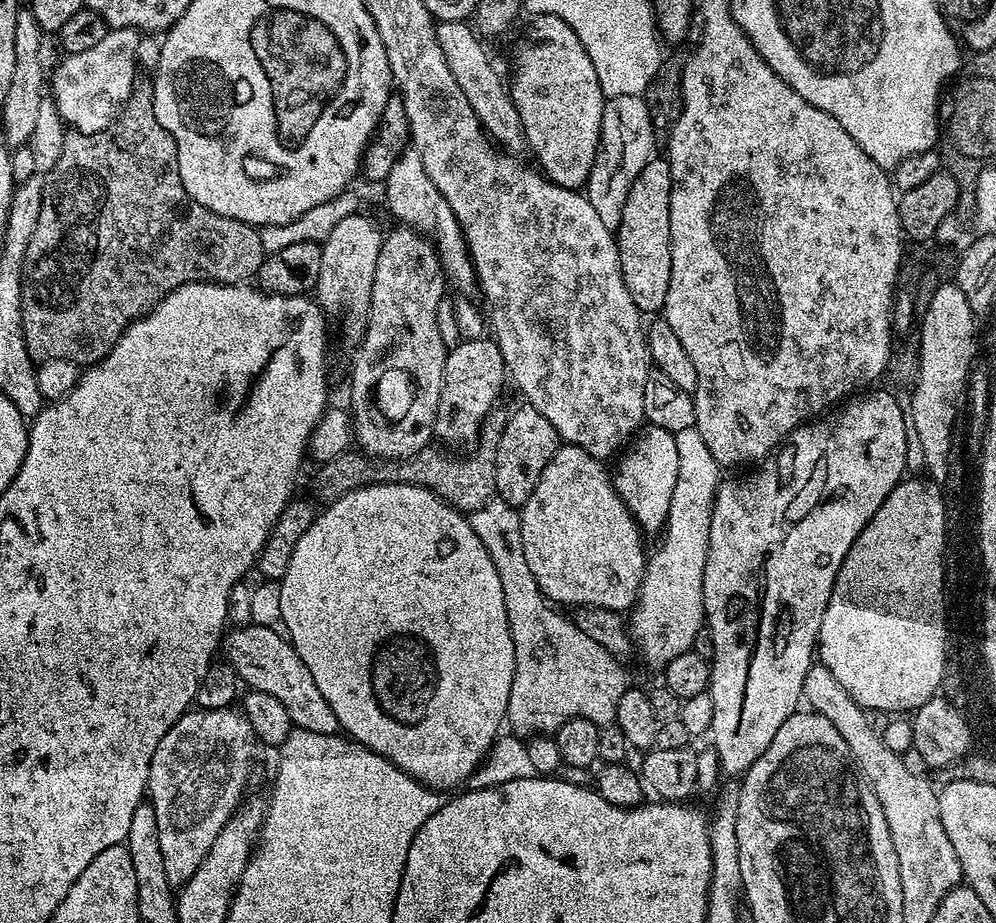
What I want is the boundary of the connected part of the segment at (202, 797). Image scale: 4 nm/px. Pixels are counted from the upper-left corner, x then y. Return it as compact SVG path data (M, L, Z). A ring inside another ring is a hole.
M189 710L184 713L174 726L158 742L158 750L154 750L154 758L150 762L148 775L148 791L150 803L154 810L154 818L158 818L158 846L162 846L162 862L166 868L166 878L173 886L179 886L191 878L194 870L202 866L202 858L214 846L218 834L222 834L222 826L241 803L240 791L248 778L248 767L252 764L252 742L254 735L251 722L243 711L229 710Z

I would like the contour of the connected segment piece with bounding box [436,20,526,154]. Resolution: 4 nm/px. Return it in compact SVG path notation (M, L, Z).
M441 20L436 24L436 37L438 46L442 46L442 54L446 54L446 66L450 66L450 74L454 74L454 82L462 86L462 94L466 94L466 102L470 102L485 132L509 154L525 151L522 122L506 87L505 77L503 80L496 73L491 58L484 53L484 48L480 45L481 37L474 31L473 25L463 20Z

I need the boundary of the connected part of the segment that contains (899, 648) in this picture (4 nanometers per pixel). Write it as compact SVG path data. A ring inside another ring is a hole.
M914 481L911 486L896 485L896 489L878 506L874 518L858 534L858 538L850 546L846 558L836 575L836 581L830 594L830 602L826 602L826 614L822 614L822 626L820 627L820 639L818 641L818 660L838 678L838 683L842 685L842 690L854 698L860 707L865 710L876 712L896 712L892 714L908 714L917 708L921 708L928 701L931 695L935 694L938 686L944 680L944 664L950 660L950 620L940 620L940 618L950 618L949 609L946 607L946 576L944 580L944 562L946 562L946 552L938 552L938 544L946 544L946 536L942 528L936 528L936 512L942 512L942 505L936 497L936 488L921 486L918 481Z

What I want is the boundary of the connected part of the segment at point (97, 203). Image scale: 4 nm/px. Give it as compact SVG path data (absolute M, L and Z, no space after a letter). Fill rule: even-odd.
M137 75L132 84L132 93L124 109L116 116L116 120L106 130L94 134L82 134L75 130L69 131L62 146L61 157L51 171L47 173L44 196L41 198L41 210L38 215L37 229L30 237L23 262L21 282L21 326L24 327L25 346L33 361L65 360L77 366L97 364L118 342L121 334L129 324L148 315L161 300L165 300L174 290L183 284L242 284L251 281L256 271L262 266L266 253L262 246L260 228L247 224L238 218L230 218L202 206L182 186L182 174L178 162L178 150L171 134L158 122L158 114L154 114L152 101L152 80Z

